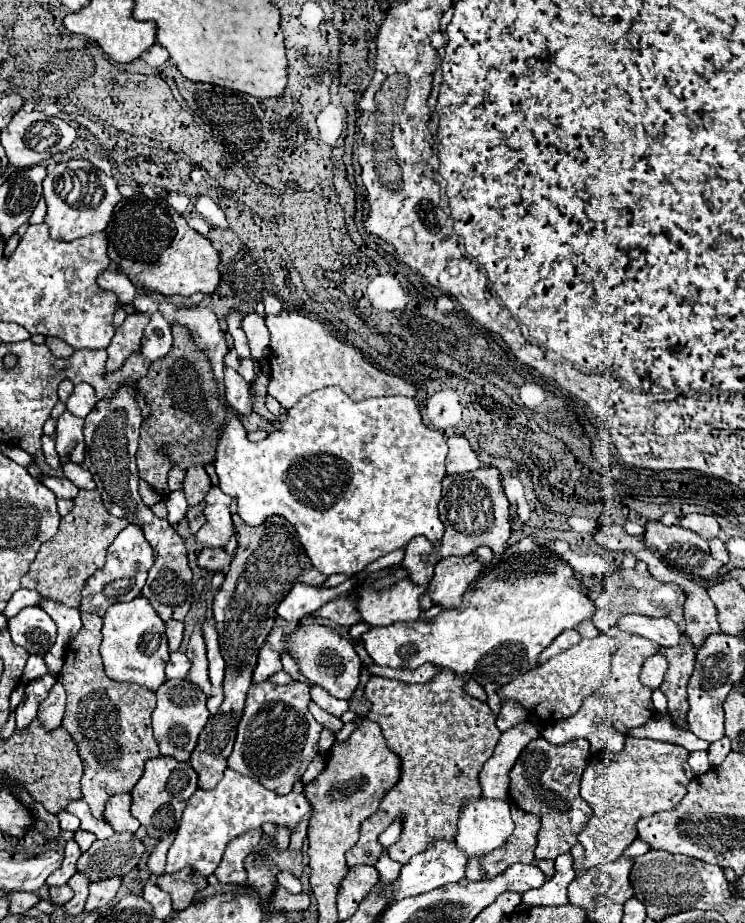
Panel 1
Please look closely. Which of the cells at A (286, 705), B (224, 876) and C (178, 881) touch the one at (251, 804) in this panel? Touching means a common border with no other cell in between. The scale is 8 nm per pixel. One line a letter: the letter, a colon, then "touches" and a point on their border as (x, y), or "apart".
A: touches (259, 782)
B: touches (230, 841)
C: touches (187, 866)

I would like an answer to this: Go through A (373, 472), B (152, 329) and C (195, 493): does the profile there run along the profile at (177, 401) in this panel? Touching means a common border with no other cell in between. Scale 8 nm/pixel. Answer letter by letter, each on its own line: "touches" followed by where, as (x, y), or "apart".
A: touches (221, 434)
B: touches (169, 348)
C: touches (194, 465)

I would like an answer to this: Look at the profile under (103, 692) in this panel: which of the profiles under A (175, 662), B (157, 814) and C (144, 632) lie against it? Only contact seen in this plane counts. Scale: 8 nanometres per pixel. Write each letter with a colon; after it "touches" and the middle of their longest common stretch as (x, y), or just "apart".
A: apart
B: touches (143, 771)
C: touches (104, 667)

